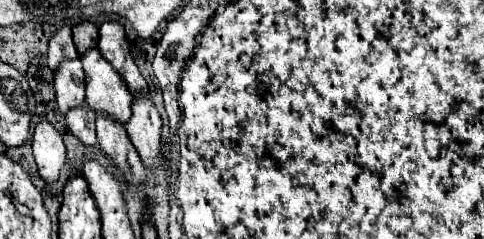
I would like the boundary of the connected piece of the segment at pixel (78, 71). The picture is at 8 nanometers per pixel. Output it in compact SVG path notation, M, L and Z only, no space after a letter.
M80 58L62 62L60 70L54 78L54 90L56 90L56 104L62 114L66 114L70 108L80 106L84 102L84 70Z

